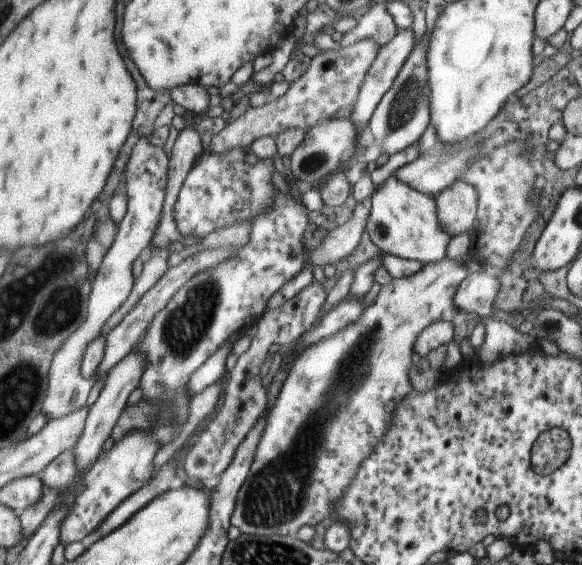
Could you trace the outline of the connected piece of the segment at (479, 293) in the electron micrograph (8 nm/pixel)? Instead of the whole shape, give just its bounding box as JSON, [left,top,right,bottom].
[454,272,500,319]

